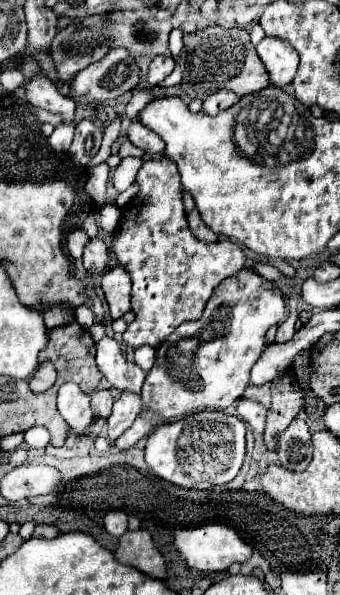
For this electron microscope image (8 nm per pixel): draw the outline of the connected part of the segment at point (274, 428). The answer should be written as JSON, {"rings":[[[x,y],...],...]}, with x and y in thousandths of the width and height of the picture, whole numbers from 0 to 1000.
{"rings":[[[862,630],[815,634],[809,640],[774,650],[726,650],[715,667],[762,671],[791,691],[785,721],[779,721],[779,748],[791,758],[815,758],[821,731],[850,718],[868,697],[891,687],[891,657],[879,654]]]}

